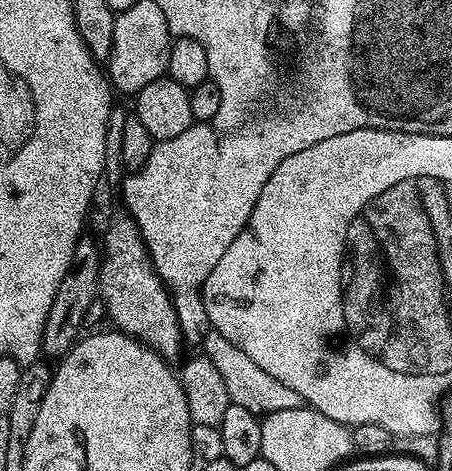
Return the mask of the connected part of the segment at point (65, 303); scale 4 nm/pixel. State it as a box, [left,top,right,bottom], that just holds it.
[41,232,103,360]

